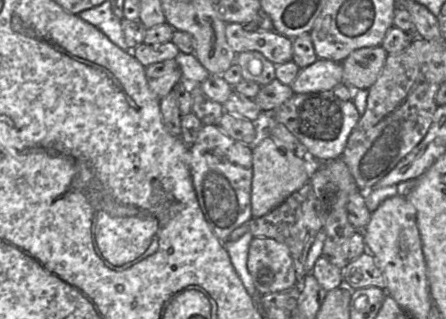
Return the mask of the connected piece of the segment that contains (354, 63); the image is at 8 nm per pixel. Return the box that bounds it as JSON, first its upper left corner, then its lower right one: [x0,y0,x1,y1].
[341,46,388,89]

